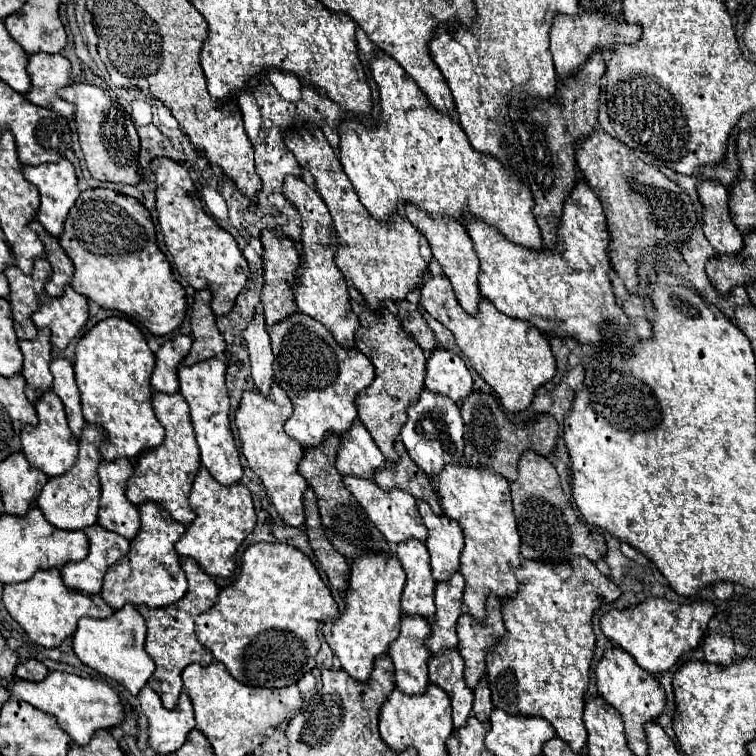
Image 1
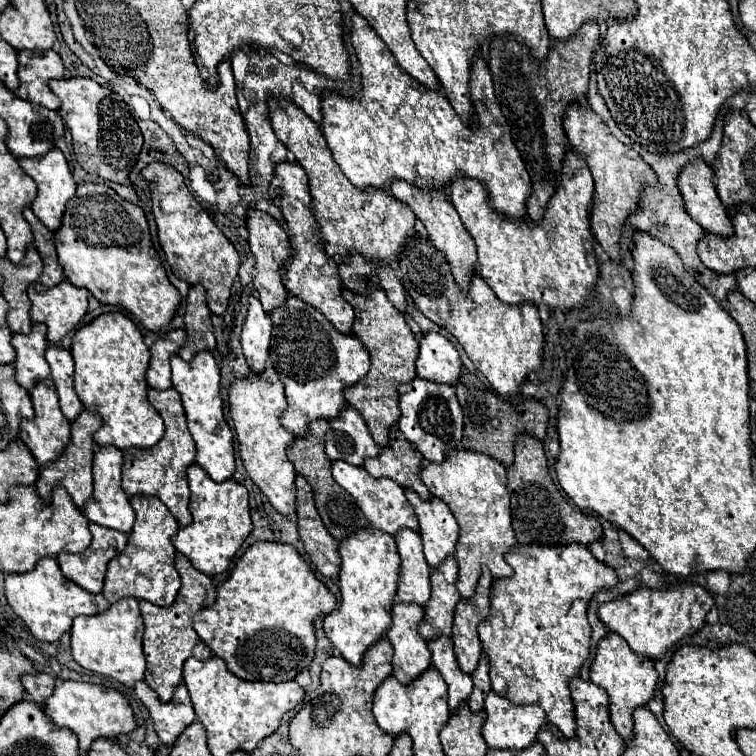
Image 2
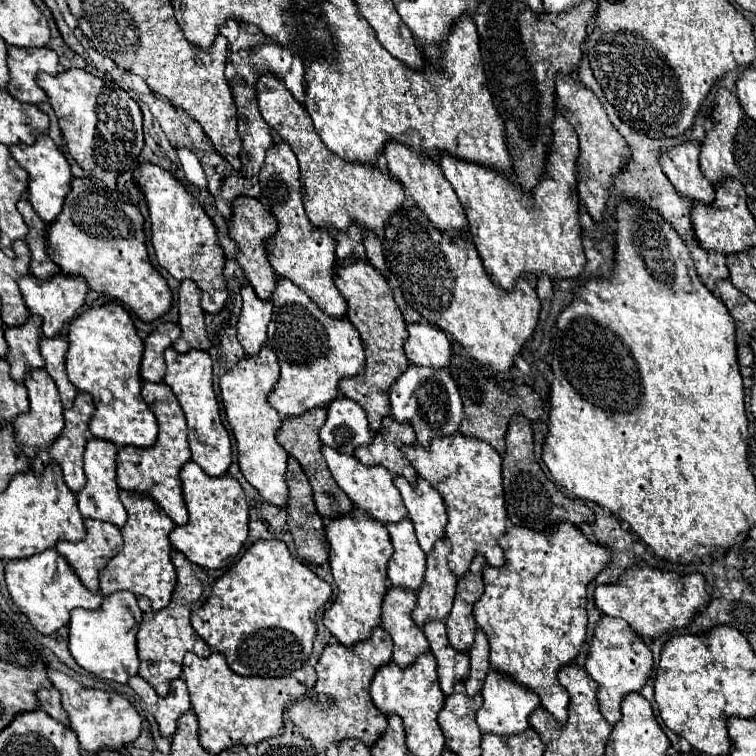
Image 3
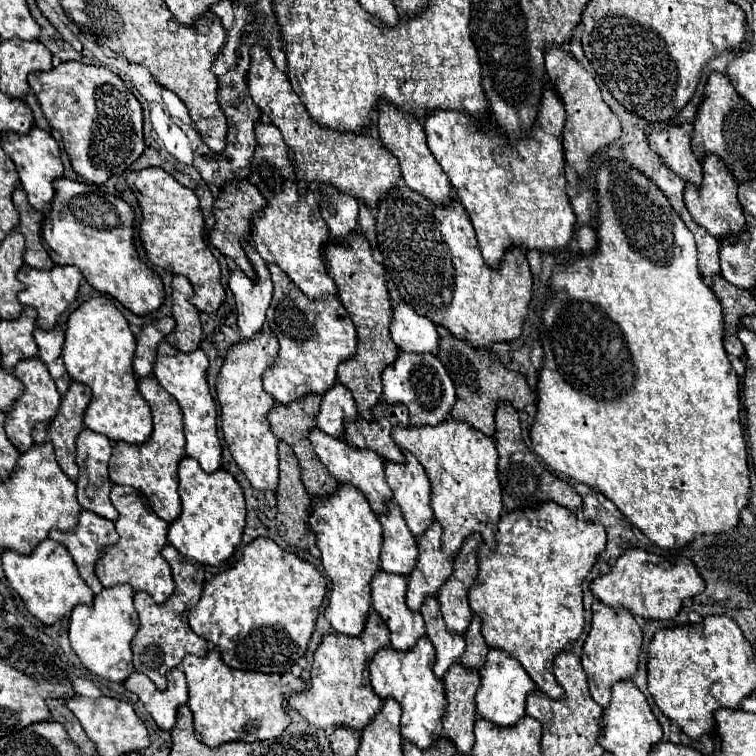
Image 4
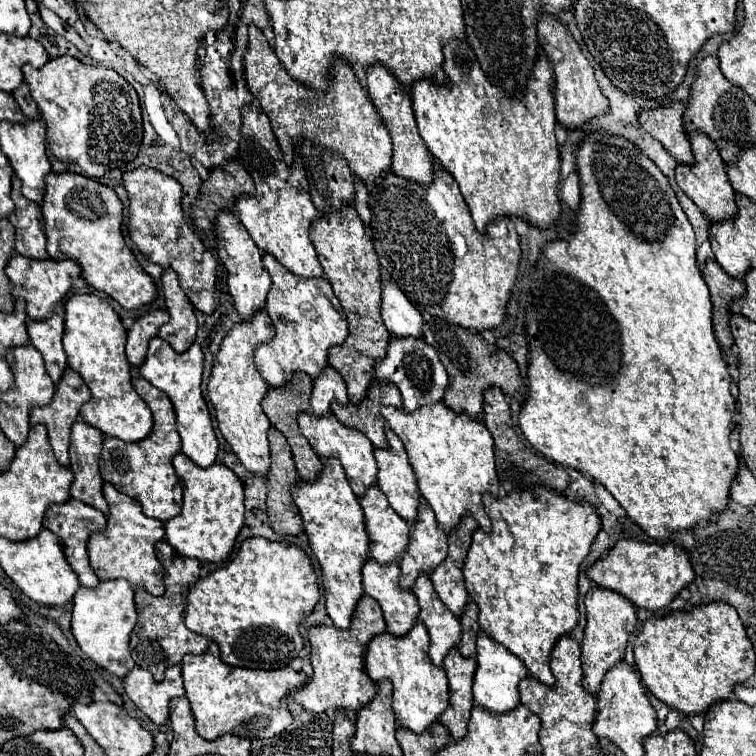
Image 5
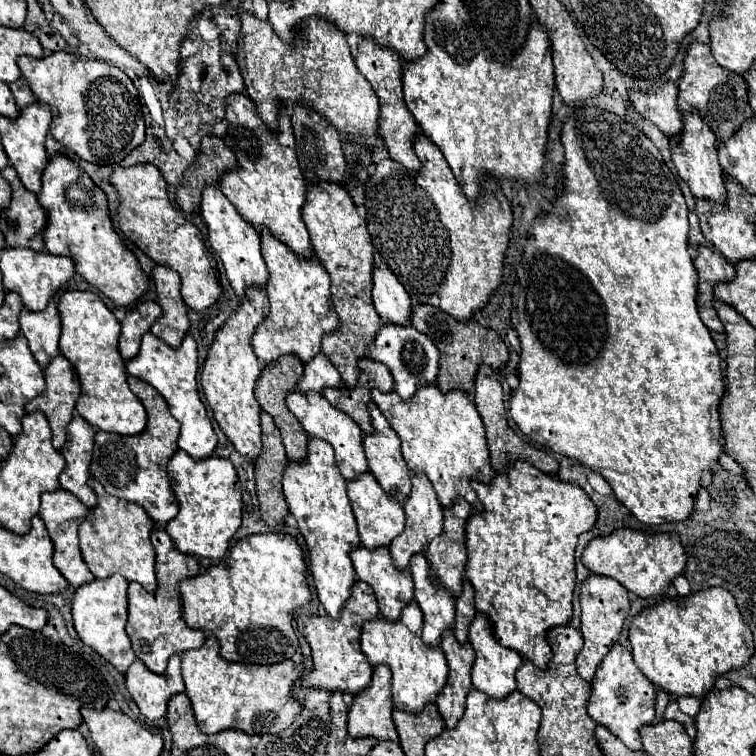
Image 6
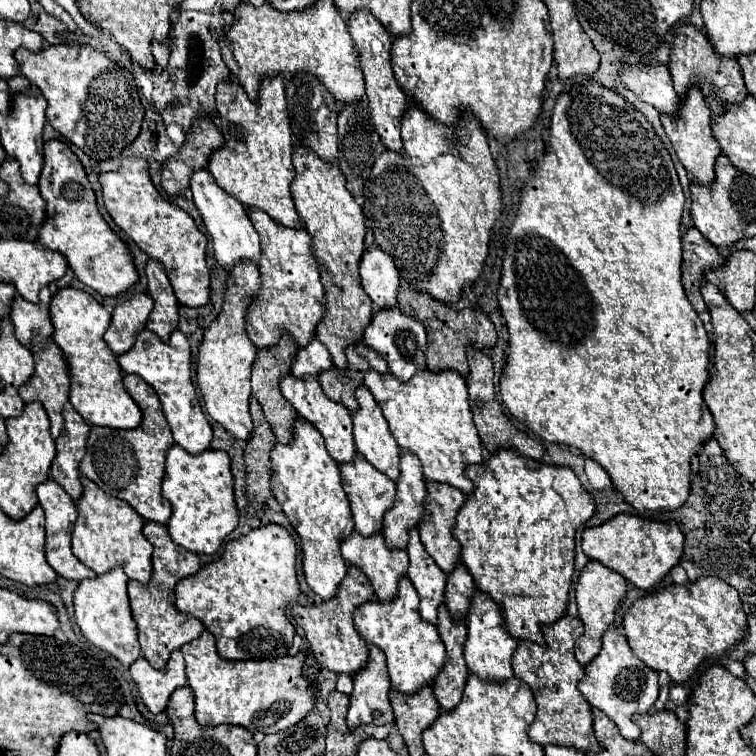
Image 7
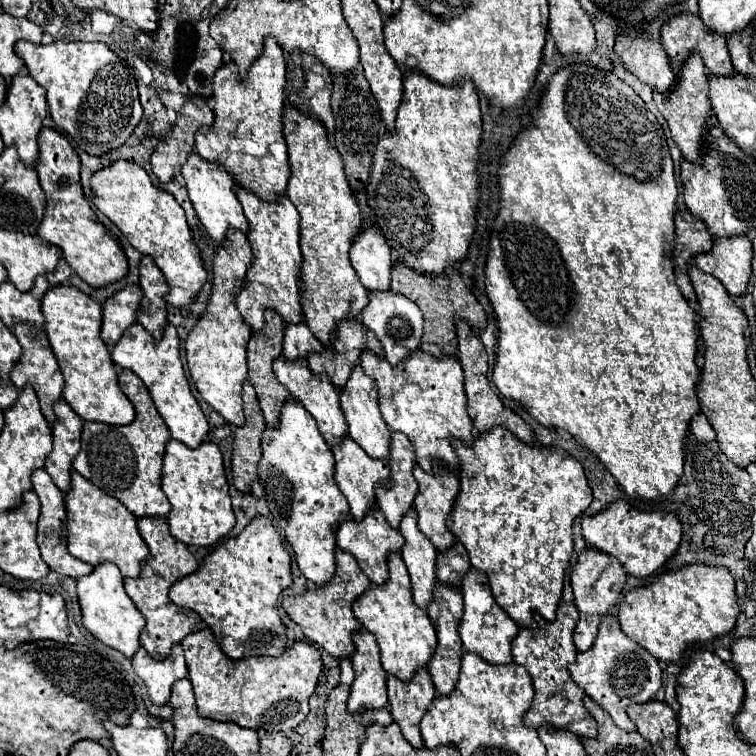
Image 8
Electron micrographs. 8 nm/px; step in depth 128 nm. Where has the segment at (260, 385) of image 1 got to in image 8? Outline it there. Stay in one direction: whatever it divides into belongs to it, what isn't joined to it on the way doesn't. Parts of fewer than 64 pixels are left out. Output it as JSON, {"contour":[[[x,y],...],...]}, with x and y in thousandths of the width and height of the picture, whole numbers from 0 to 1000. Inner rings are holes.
{"contour":[[[254,201],[246,212],[246,217],[241,220],[241,233],[246,238],[246,251],[249,251],[249,262],[259,278],[259,286],[265,288],[267,299],[272,302],[272,307],[286,317],[294,320],[302,302],[312,302],[317,307],[328,307],[328,296],[320,280],[320,270],[312,262],[310,254],[310,238],[307,233],[288,217],[270,212],[267,206],[262,206],[259,201]]]}

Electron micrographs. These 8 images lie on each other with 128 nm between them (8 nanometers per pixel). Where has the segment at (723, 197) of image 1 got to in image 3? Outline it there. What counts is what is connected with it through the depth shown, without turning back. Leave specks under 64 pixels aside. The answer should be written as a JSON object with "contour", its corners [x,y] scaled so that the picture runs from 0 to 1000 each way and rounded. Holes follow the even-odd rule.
{"contour":[[[913,185],[899,193],[876,198],[870,212],[873,212],[876,228],[892,243],[892,249],[897,249],[897,254],[910,259],[913,265],[942,267],[944,246],[926,228],[923,201],[926,201],[926,188]]]}

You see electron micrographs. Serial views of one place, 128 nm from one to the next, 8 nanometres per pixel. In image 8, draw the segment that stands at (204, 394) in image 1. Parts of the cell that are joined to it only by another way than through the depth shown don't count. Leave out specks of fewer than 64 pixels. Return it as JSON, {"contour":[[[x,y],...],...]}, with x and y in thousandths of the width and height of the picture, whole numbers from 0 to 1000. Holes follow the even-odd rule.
{"contour":[[[177,426],[175,431],[169,431],[161,442],[161,447],[156,450],[156,455],[148,458],[148,476],[153,484],[159,487],[169,487],[175,489],[196,513],[201,532],[206,537],[206,542],[212,545],[212,550],[217,553],[228,579],[243,585],[251,593],[259,593],[267,587],[270,577],[275,574],[275,556],[267,548],[259,526],[254,524],[249,500],[243,497],[243,484],[238,476],[238,450],[233,442],[233,434],[228,429],[220,429],[214,447],[206,452],[198,439],[190,437],[188,429]]]}

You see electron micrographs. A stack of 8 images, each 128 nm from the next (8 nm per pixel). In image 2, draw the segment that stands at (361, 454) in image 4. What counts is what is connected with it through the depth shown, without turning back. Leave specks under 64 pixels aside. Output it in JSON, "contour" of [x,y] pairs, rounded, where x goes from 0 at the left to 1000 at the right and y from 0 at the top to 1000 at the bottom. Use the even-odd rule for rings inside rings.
{"contour":[[[447,608],[439,611],[439,630],[471,661],[474,672],[481,677],[481,683],[487,685],[487,690],[495,698],[508,701],[513,706],[524,706],[529,698],[553,701],[553,688],[548,683],[548,672],[542,672],[542,664],[537,661],[534,646],[529,640],[524,640],[521,635],[495,632],[479,616],[468,616],[468,614],[447,611]]]}

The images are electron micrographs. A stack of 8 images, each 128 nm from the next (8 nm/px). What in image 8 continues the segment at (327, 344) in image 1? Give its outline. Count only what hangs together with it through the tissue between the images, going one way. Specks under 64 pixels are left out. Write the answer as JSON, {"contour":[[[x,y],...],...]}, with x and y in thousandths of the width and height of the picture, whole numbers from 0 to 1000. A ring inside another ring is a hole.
{"contour":[[[312,246],[312,259],[317,270],[323,272],[323,286],[328,291],[328,320],[333,328],[333,349],[323,368],[323,381],[312,392],[312,405],[331,429],[336,439],[341,439],[349,429],[349,410],[362,407],[376,426],[399,426],[399,407],[397,407],[397,352],[399,352],[399,336],[397,336],[397,286],[389,275],[389,270],[373,259],[362,267],[341,265],[341,259],[320,246]]]}

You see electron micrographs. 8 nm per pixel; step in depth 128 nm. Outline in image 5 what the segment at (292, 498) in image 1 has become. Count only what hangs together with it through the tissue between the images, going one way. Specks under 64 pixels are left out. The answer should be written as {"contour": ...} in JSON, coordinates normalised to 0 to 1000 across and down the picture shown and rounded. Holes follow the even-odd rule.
{"contour":[[[344,407],[328,426],[312,429],[296,444],[275,503],[275,526],[283,537],[283,548],[294,577],[304,587],[307,598],[317,606],[317,611],[341,630],[349,630],[352,619],[357,619],[357,590],[354,590],[357,558],[344,537],[347,526],[354,519],[354,508],[347,503],[336,481],[336,460],[360,444],[362,444],[360,423],[352,415],[352,407]]]}

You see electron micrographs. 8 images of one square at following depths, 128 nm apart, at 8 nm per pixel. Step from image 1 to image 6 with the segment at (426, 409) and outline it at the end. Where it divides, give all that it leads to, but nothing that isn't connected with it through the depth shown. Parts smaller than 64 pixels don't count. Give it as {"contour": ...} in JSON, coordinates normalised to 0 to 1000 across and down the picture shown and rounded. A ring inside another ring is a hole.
{"contour":[[[505,429],[503,437],[497,439],[495,452],[484,460],[484,471],[513,484],[513,489],[521,497],[521,516],[534,529],[540,529],[556,511],[577,505],[579,497],[579,460],[571,455],[566,444],[561,444],[542,429],[540,431]]]}

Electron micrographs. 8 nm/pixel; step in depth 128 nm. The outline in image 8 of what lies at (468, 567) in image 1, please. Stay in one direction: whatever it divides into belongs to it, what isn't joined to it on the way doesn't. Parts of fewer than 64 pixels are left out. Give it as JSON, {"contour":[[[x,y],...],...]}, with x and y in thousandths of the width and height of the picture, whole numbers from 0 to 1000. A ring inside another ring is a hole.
{"contour":[[[479,463],[476,484],[487,497],[500,508],[503,521],[503,545],[511,561],[519,569],[526,569],[540,577],[545,595],[556,619],[569,624],[571,606],[579,606],[590,614],[606,614],[603,598],[595,587],[595,579],[611,585],[624,585],[624,556],[616,545],[616,521],[614,521],[614,492],[603,471],[577,474],[558,463],[537,471],[529,481],[519,484],[508,471],[495,468],[492,463]]]}

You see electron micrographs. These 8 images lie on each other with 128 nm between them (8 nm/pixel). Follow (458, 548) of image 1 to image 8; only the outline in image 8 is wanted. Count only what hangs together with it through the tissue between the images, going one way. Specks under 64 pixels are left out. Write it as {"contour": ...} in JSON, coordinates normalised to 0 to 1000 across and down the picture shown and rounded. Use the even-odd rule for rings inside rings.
{"contour":[[[476,484],[466,487],[463,503],[455,508],[455,513],[450,516],[450,540],[455,545],[455,553],[460,558],[460,577],[471,582],[471,587],[476,587],[492,606],[511,606],[516,603],[516,569],[513,561],[508,558],[503,540],[500,540],[500,513],[497,505],[481,495],[481,489]]]}

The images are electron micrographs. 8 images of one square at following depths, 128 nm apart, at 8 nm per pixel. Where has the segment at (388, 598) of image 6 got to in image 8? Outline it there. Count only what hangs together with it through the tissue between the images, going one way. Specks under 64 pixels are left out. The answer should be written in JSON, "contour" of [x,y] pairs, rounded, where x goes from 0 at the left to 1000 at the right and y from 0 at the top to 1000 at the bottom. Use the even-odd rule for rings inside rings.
{"contour":[[[492,669],[479,688],[466,688],[466,685],[455,688],[450,693],[450,698],[444,701],[444,717],[447,717],[447,722],[452,728],[463,730],[474,741],[479,757],[489,765],[489,770],[508,772],[508,767],[513,765],[511,735],[513,735],[513,730],[529,730],[529,725],[532,725],[532,706],[511,690],[511,685],[505,683],[500,669]]]}

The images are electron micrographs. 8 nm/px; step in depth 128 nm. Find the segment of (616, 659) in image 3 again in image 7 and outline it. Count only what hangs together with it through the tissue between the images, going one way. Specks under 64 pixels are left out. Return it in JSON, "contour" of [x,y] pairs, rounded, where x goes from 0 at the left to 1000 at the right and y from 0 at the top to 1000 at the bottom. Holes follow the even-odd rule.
{"contour":[[[780,741],[767,762],[765,762],[765,770],[759,775],[762,780],[762,796],[765,796],[765,812],[772,823],[772,839],[762,847],[762,857],[759,857],[759,865],[762,865],[762,873],[775,881],[791,862],[794,862],[794,849],[796,849],[796,836],[812,823],[812,815],[815,815],[815,804],[820,799],[820,794],[828,788],[831,783],[831,772],[825,767],[823,759],[817,759],[815,754],[788,743],[788,741]]]}

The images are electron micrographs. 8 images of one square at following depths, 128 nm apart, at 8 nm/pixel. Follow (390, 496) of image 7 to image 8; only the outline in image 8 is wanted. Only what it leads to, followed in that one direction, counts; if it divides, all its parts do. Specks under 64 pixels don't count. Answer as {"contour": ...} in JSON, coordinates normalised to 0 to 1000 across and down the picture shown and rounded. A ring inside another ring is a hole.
{"contour":[[[458,577],[447,590],[442,590],[439,601],[444,606],[444,640],[463,667],[463,680],[466,685],[481,685],[481,677],[487,677],[487,672],[497,667],[497,640],[511,638],[516,630],[513,614],[511,608],[489,606],[463,577]]]}

